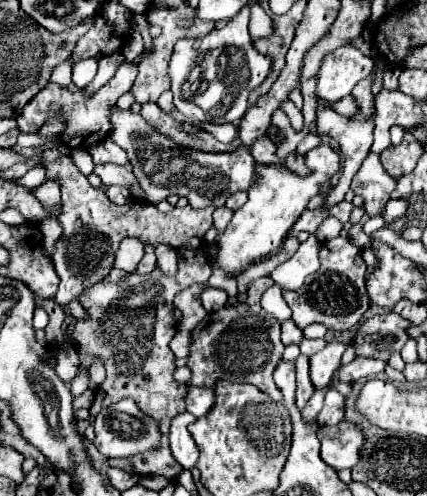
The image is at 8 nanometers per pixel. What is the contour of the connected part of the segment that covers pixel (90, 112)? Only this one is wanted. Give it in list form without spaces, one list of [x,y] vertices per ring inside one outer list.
[[[126,61],[126,63],[122,63],[118,67],[116,75],[104,87],[100,87],[94,95],[86,95],[84,91],[70,93],[68,89],[58,87],[58,85],[48,81],[46,87],[24,107],[22,115],[16,119],[18,130],[34,132],[40,129],[50,117],[63,115],[67,125],[65,131],[58,139],[61,139],[61,142],[64,142],[72,149],[78,147],[88,149],[108,135],[108,131],[110,131],[110,105],[114,105],[120,95],[130,91],[130,85],[134,83],[134,77],[136,77],[136,65]]]

